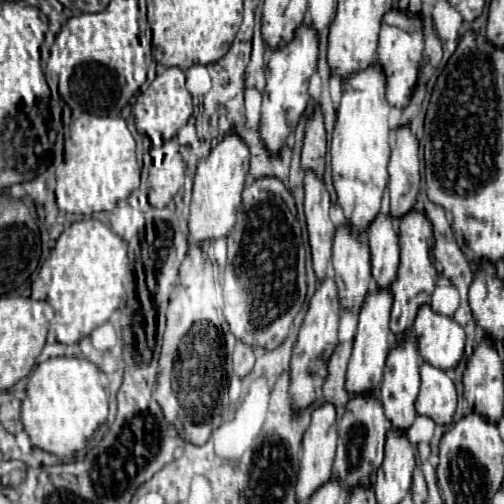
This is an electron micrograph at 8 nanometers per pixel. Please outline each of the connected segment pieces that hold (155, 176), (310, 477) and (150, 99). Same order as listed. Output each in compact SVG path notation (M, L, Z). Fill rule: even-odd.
M175 143L167 147L175 149L163 149L163 159L155 159L149 169L149 203L159 209L173 199L185 179L185 163L179 155L179 145Z
M327 401L313 409L309 429L303 435L303 463L301 463L301 471L299 471L299 479L297 479L297 501L299 503L309 499L313 495L313 491L319 489L331 477L335 445L337 445L337 407Z
M179 67L165 69L165 73L161 73L143 93L139 93L133 105L137 131L145 133L149 139L157 143L175 137L177 131L189 121L191 113L193 113L193 99L185 87L185 73Z

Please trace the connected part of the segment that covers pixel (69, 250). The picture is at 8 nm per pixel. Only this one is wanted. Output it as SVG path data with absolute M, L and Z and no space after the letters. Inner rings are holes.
M83 219L67 227L45 261L51 269L47 301L55 309L51 321L59 343L77 343L95 327L109 321L125 293L123 279L129 273L127 243L99 219Z

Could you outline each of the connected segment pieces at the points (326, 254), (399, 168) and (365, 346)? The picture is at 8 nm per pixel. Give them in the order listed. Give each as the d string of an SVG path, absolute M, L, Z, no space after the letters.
M311 169L305 171L305 217L309 231L309 245L313 255L313 269L317 279L321 281L327 275L329 259L331 259L331 243L335 225L329 219L329 191L317 173Z
M405 123L397 129L389 161L389 195L393 217L403 217L415 207L419 183L419 141L409 123Z
M389 289L369 291L363 305L361 305L359 327L355 333L353 353L351 353L351 361L347 367L347 381L345 381L345 389L349 391L349 395L371 391L371 389L379 387L383 367L385 367L385 359L387 359L387 353L391 349L391 343L389 343L391 341L391 329L389 329L391 305L393 305L393 295Z

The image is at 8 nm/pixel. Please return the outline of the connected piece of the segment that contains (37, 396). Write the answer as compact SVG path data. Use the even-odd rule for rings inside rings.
M51 357L35 367L27 383L21 421L31 443L59 457L83 449L101 421L107 419L107 389L101 385L101 371L95 363L81 357Z

